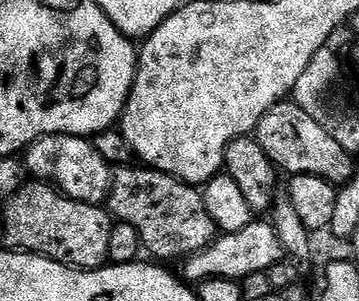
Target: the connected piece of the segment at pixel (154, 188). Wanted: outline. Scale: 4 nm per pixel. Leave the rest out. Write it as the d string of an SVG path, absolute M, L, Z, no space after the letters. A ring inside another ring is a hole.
M143 164L113 169L106 209L116 222L125 222L137 229L141 247L147 253L149 250L153 254L149 255L156 260L183 260L206 248L218 237L204 195L197 187Z

